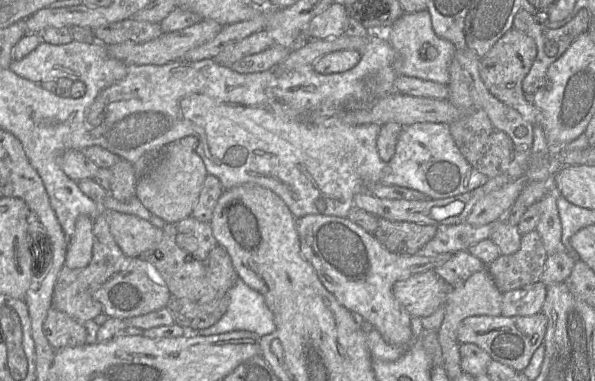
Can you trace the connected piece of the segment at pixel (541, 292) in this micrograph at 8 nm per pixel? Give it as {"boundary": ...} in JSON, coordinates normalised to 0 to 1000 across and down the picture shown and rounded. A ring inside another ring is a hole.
{"boundary":[[[904,738],[876,756],[844,769],[842,827],[894,829],[911,816],[919,753]]]}

